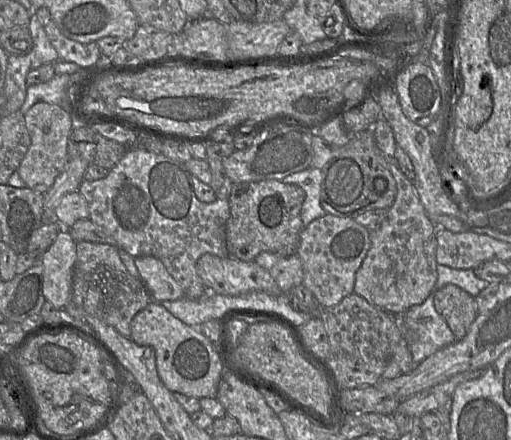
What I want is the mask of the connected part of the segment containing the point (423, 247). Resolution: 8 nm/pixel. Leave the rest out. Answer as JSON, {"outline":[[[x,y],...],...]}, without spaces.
{"outline":[[[385,160],[396,181],[397,194],[381,226],[370,232],[371,246],[356,272],[354,293],[369,304],[393,315],[403,315],[410,307],[422,304],[437,281],[437,226],[428,217],[413,182],[397,164]]]}

